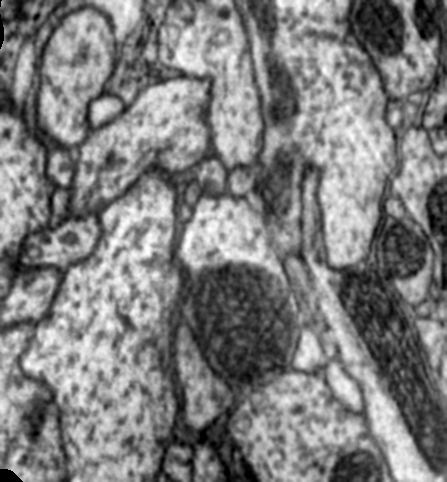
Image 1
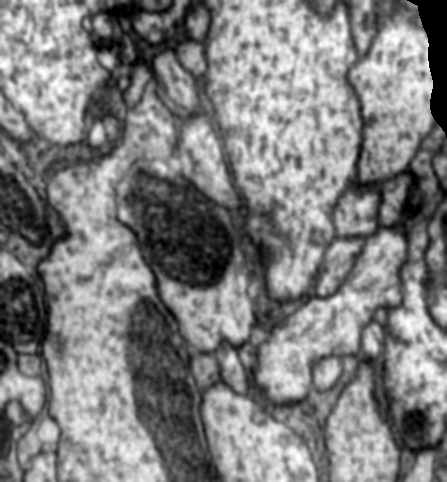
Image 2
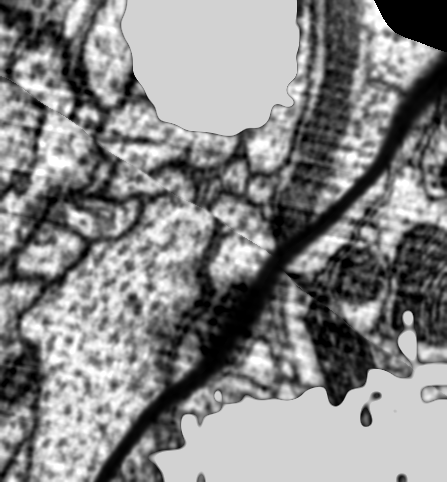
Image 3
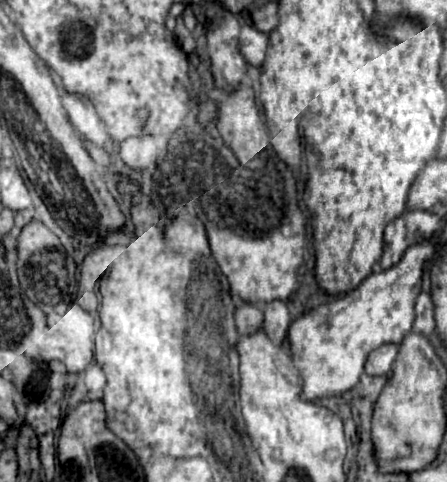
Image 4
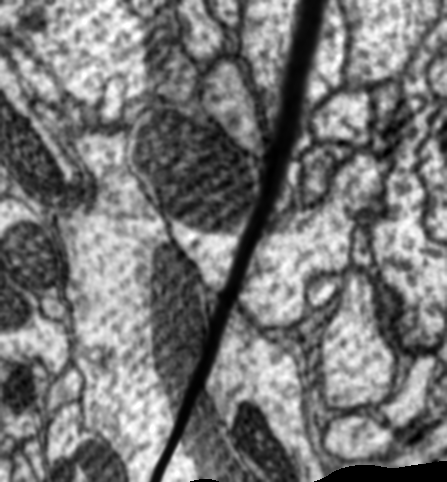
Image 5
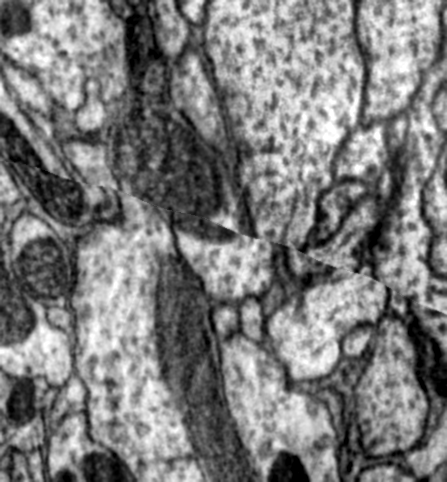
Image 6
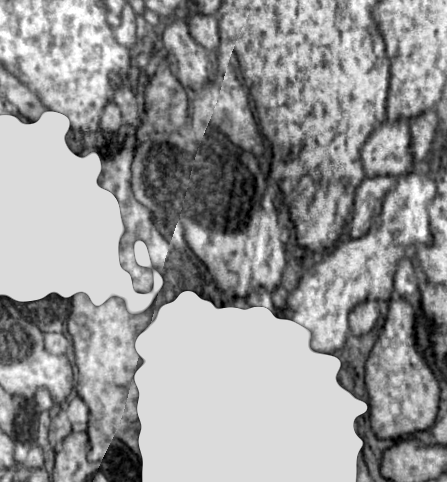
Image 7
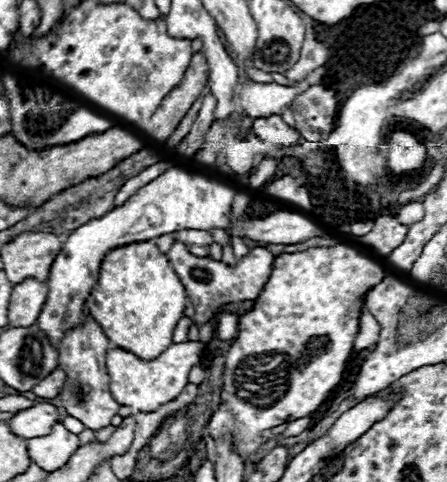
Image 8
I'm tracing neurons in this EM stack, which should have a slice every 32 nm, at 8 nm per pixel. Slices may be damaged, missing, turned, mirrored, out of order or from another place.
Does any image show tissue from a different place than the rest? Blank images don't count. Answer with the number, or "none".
8

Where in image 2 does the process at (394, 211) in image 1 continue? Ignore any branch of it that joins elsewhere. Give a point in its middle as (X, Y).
(29, 365)

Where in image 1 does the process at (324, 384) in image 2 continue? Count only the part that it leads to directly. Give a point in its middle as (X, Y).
(101, 111)

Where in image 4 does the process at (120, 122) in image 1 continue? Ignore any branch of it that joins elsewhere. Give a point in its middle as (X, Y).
(330, 345)

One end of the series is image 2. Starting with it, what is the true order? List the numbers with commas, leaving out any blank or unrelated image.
2, 7, 5, 6, 4, 3, 1

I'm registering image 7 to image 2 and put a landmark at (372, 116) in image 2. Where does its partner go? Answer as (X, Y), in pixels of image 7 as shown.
(396, 58)

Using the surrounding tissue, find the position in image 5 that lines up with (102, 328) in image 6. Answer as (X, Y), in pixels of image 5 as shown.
(99, 317)

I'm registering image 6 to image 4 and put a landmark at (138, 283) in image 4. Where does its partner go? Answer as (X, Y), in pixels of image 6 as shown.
(110, 293)

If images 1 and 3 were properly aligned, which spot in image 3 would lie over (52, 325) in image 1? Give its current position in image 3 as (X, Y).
(61, 293)

